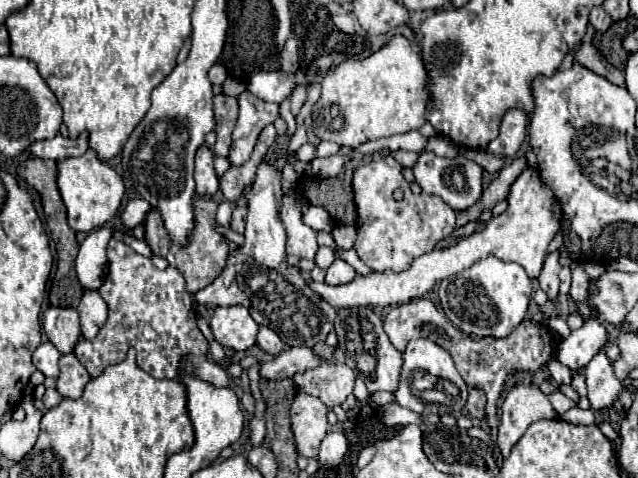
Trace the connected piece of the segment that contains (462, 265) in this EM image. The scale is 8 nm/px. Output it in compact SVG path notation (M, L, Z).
M525 168L521 172L521 176L513 182L507 202L509 202L507 210L503 214L491 218L481 230L457 240L449 248L425 252L423 256L415 258L407 270L369 272L367 276L355 276L355 280L351 280L349 284L341 284L341 286L329 286L325 282L315 282L315 280L307 278L307 286L313 290L315 296L323 298L333 308L345 308L345 306L381 306L381 308L385 308L385 306L405 304L411 298L421 298L435 286L435 282L441 282L443 278L449 278L451 274L463 272L465 268L469 268L471 264L475 264L477 260L487 258L487 256L497 256L505 262L521 264L527 270L527 276L533 280L541 274L547 246L559 230L559 216L555 214L555 196L549 188L543 186L543 182L537 176L537 170Z

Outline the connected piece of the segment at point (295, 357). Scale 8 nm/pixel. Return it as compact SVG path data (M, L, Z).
M289 348L287 352L281 352L277 358L263 362L259 376L261 380L283 380L293 378L297 372L305 372L305 368L313 368L313 364L319 364L321 358L315 356L311 348Z

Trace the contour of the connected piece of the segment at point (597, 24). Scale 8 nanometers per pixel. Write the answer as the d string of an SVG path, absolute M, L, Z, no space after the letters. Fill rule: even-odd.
M597 6L597 8L593 8L591 10L591 14L589 14L589 24L597 30L597 32L605 32L609 26L611 26L611 16L601 8L601 6Z

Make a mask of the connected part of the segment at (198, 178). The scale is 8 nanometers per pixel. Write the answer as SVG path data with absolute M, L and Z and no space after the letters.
M203 144L195 156L195 192L199 196L213 196L217 190L219 178L213 170L213 152Z

